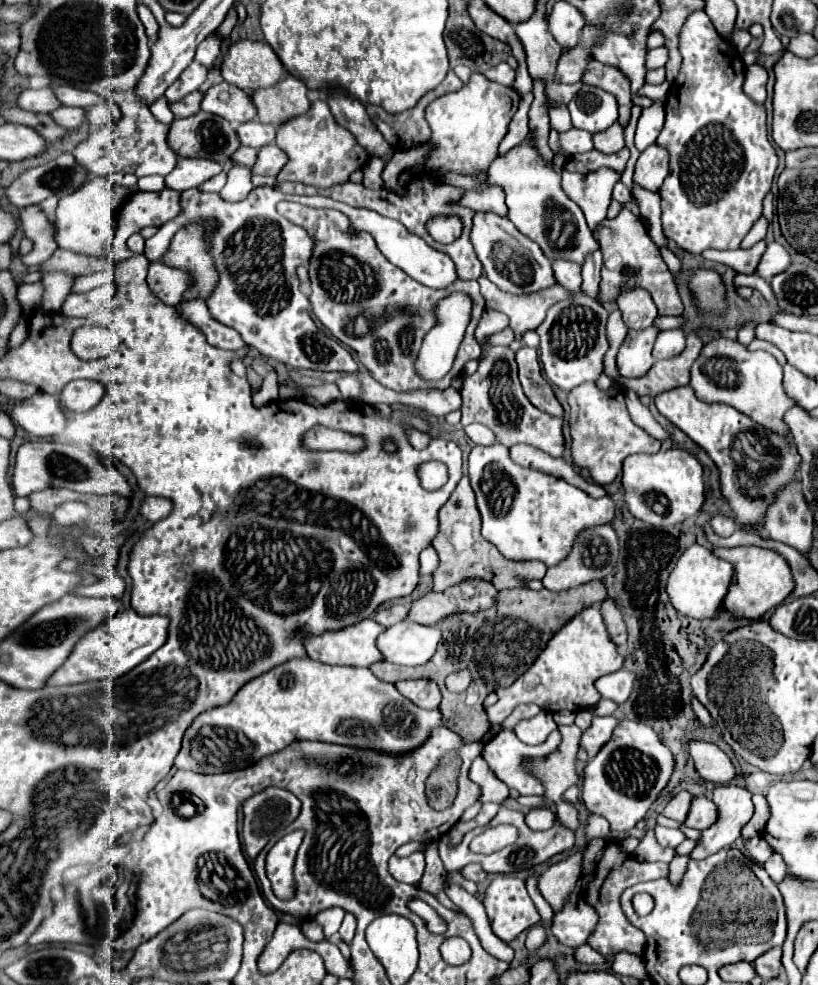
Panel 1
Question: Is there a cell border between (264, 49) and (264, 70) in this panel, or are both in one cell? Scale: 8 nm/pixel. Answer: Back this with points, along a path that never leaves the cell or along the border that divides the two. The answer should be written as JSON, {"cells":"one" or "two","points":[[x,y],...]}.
{"cells":"one","points":[[263,60]]}

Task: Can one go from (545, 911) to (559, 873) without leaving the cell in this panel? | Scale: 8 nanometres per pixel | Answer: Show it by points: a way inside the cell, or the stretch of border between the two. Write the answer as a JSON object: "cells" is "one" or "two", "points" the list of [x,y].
{"cells":"two","points":[[538,877],[537,887],[539,893],[546,899],[546,902],[550,904],[552,910],[555,913]]}

